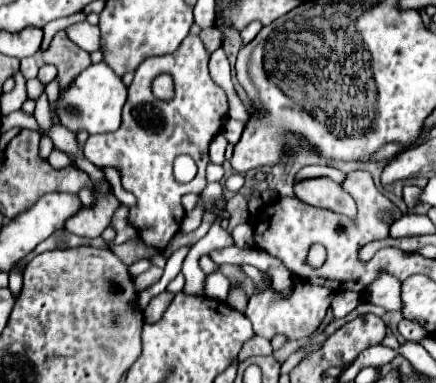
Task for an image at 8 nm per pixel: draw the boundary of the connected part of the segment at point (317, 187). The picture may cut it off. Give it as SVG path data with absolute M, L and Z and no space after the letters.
M313 178L295 184L295 196L319 208L331 208L345 216L355 216L355 200L329 178Z

